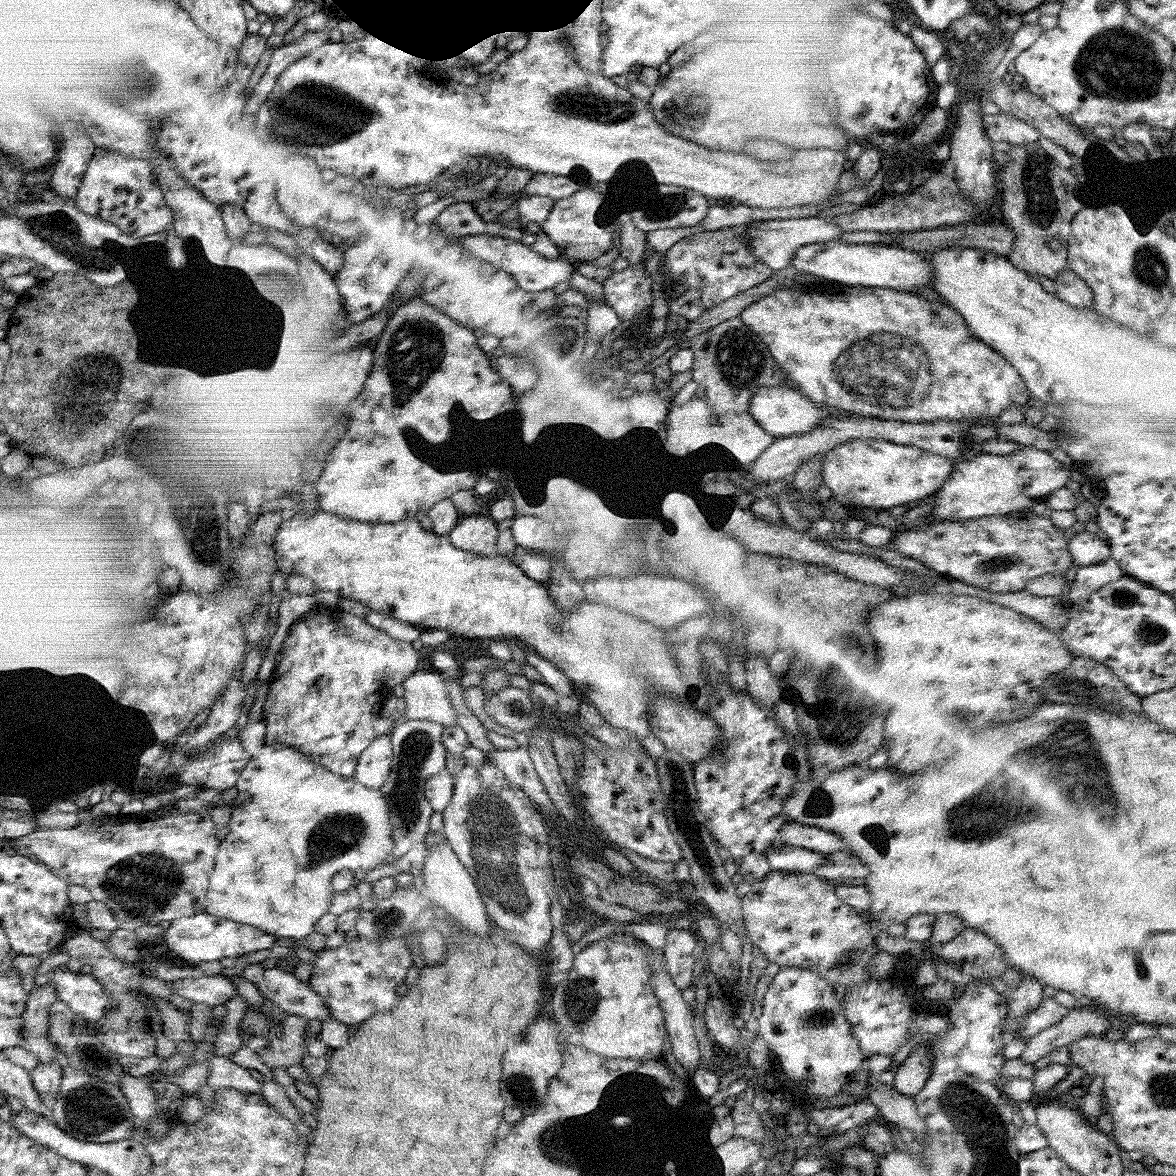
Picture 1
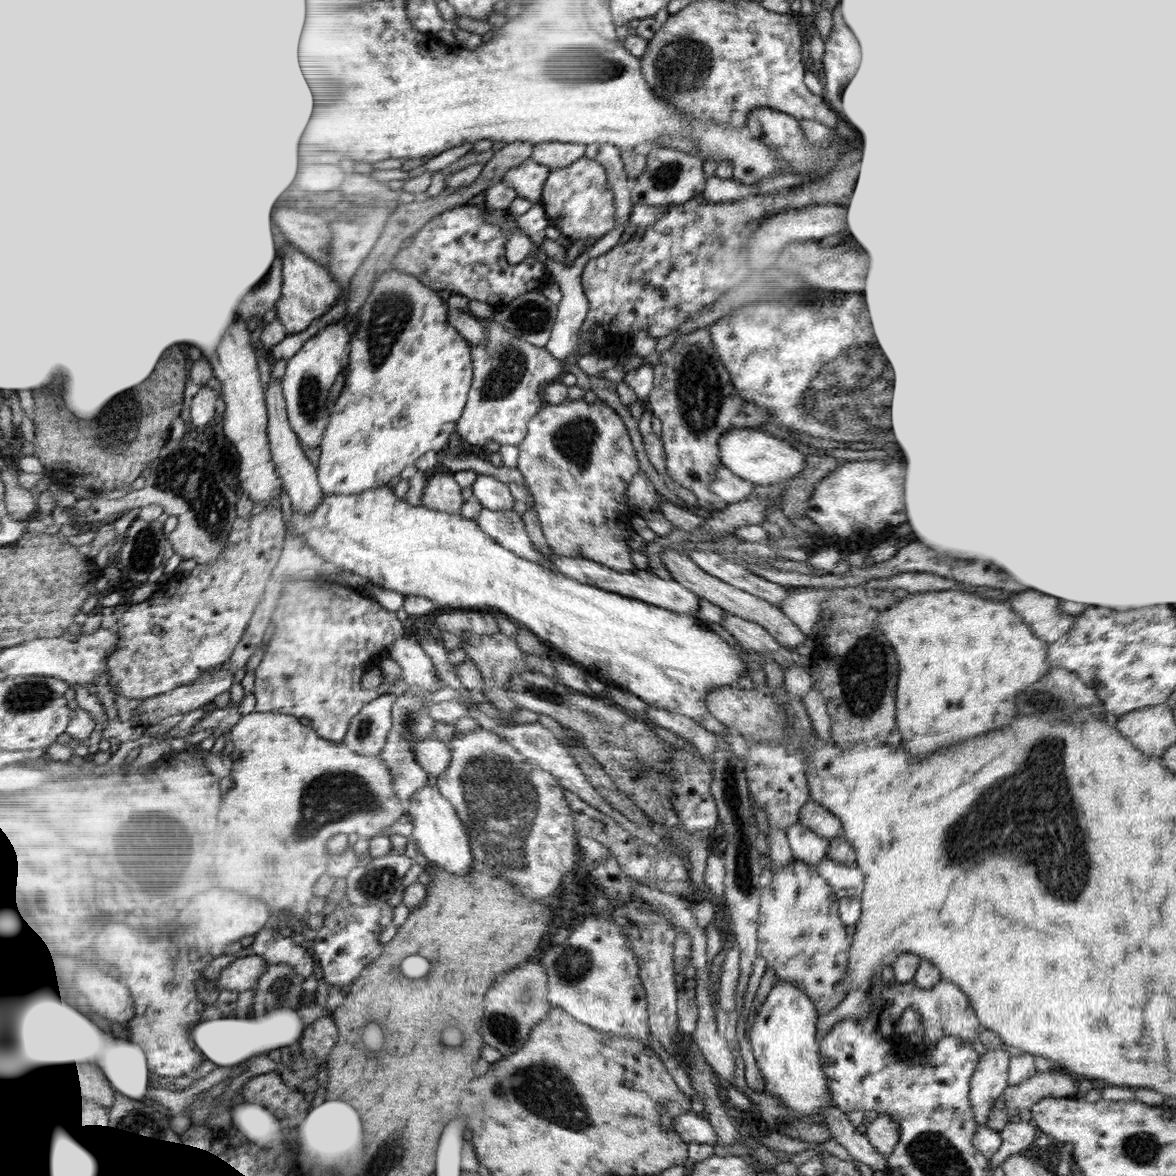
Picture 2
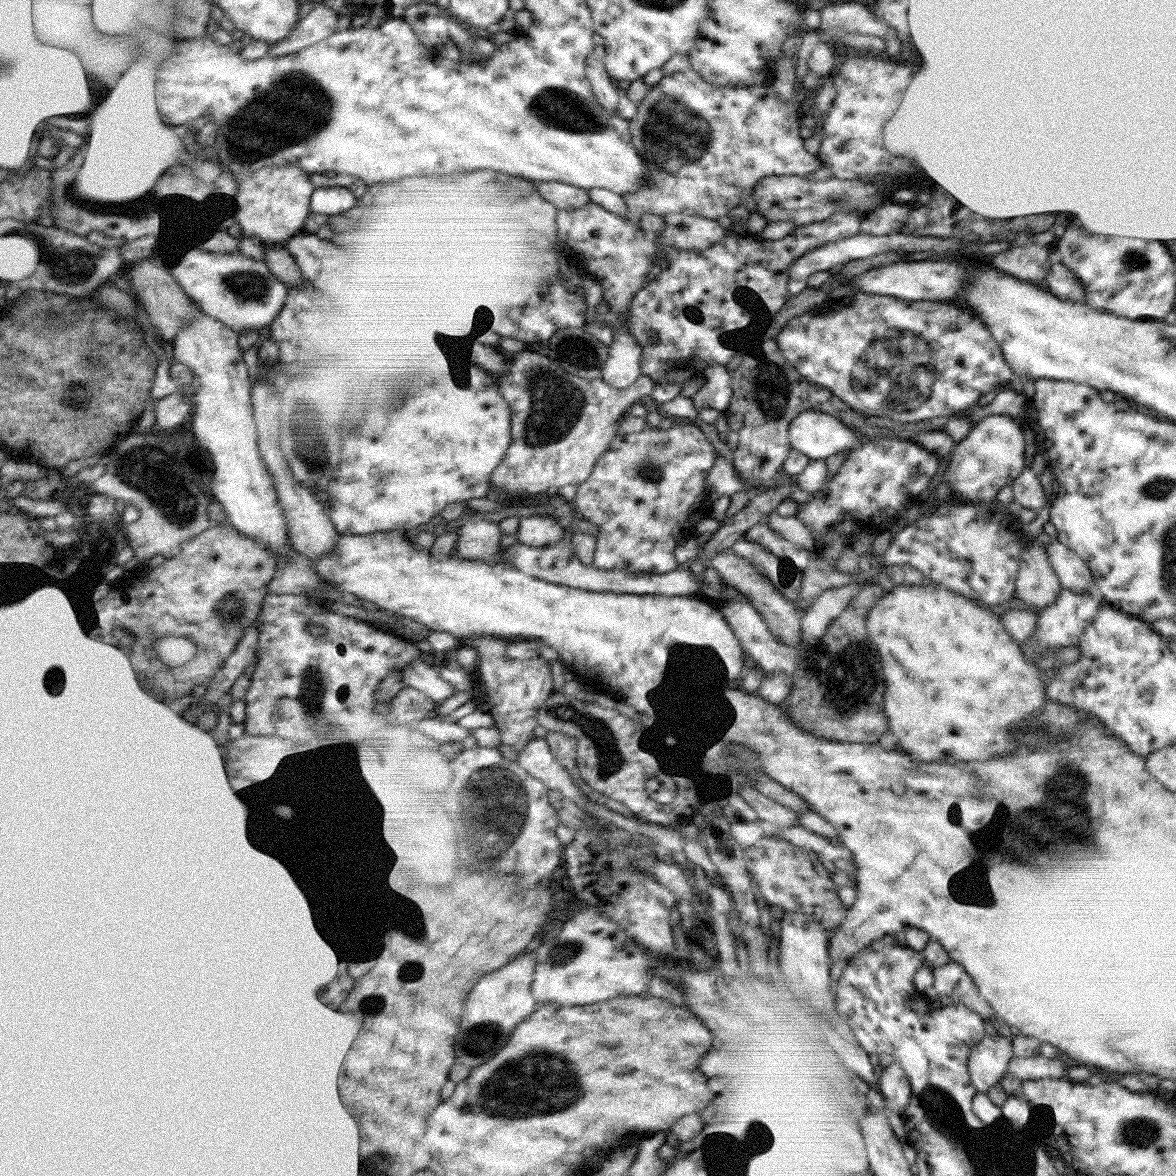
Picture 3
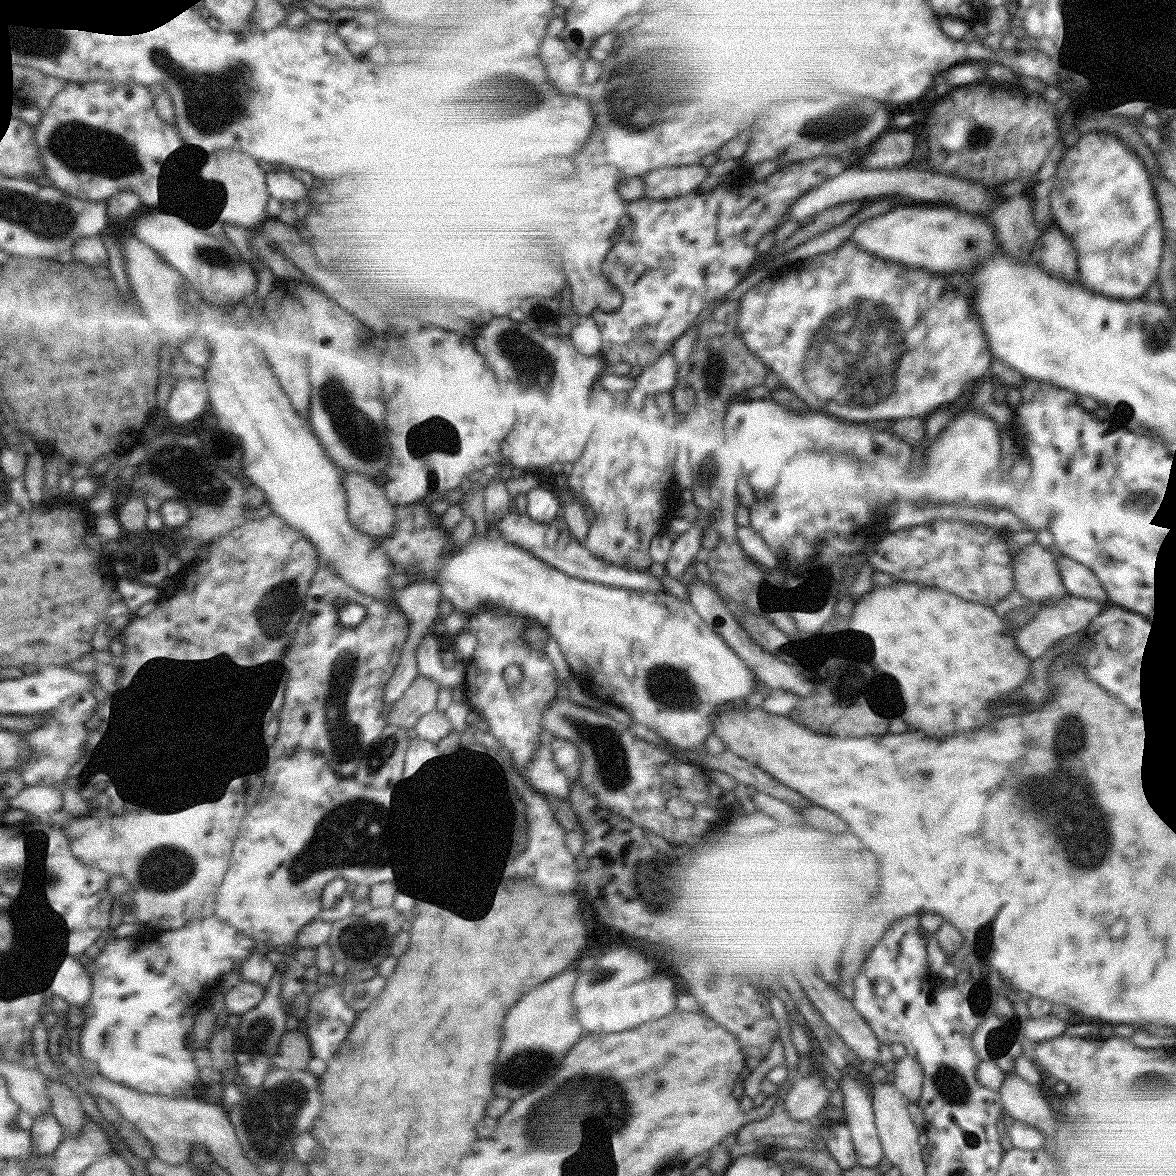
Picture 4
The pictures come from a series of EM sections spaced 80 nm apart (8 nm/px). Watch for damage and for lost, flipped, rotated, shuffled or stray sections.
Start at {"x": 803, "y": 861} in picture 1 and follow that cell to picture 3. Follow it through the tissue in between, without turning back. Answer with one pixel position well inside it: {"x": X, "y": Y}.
{"x": 768, "y": 811}

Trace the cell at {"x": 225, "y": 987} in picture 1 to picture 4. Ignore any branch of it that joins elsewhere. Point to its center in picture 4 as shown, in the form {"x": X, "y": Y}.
{"x": 242, "y": 998}

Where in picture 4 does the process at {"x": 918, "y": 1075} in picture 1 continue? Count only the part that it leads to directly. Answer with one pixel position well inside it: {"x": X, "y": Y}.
{"x": 908, "y": 1076}

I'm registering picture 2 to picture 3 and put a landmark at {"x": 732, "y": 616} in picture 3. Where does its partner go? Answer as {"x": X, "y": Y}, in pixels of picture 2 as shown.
{"x": 730, "y": 628}

